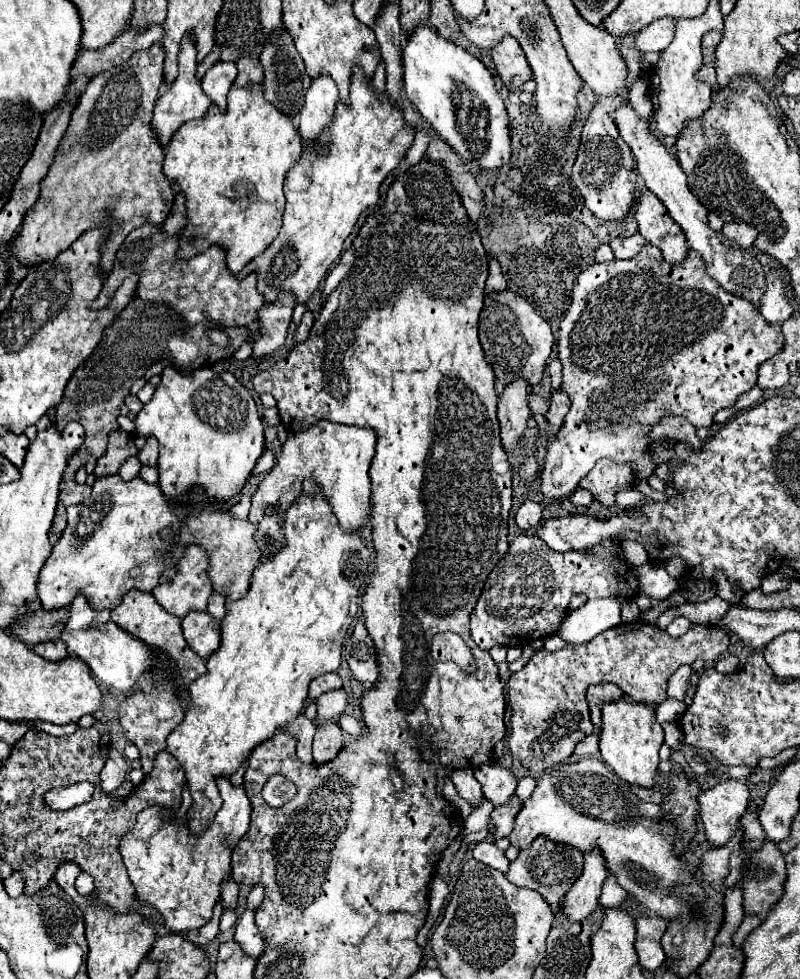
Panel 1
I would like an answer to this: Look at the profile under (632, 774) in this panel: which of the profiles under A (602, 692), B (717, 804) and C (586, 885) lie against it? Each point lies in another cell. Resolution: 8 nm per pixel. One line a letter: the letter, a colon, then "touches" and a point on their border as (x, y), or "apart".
A: touches (600, 709)
B: apart
C: apart

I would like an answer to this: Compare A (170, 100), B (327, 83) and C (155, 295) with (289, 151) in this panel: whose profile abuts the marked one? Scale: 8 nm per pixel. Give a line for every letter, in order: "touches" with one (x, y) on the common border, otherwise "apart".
A: touches (186, 123)
B: touches (298, 133)
C: touches (203, 252)

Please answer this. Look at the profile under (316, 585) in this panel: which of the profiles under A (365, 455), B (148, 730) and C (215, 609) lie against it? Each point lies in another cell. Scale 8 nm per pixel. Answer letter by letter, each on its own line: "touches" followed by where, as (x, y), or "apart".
A: touches (286, 514)
B: touches (172, 730)
C: touches (226, 609)

